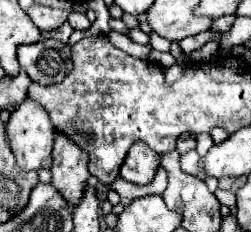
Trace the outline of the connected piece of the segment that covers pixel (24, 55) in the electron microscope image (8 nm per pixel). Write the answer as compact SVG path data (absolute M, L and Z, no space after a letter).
M40 40L18 48L18 62L32 82L42 86L62 82L72 70L70 46L58 40Z

